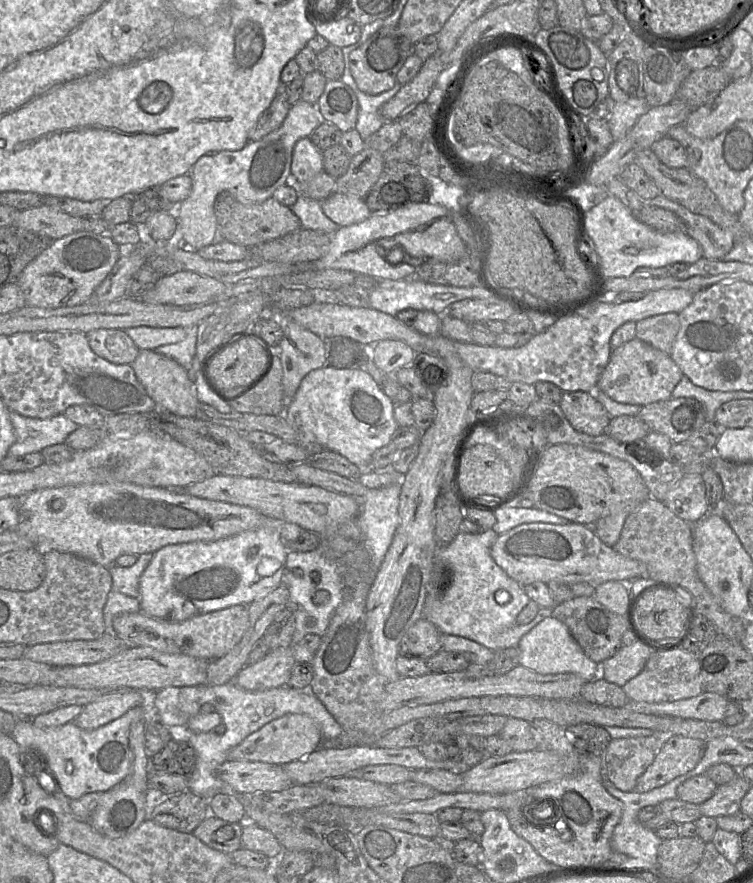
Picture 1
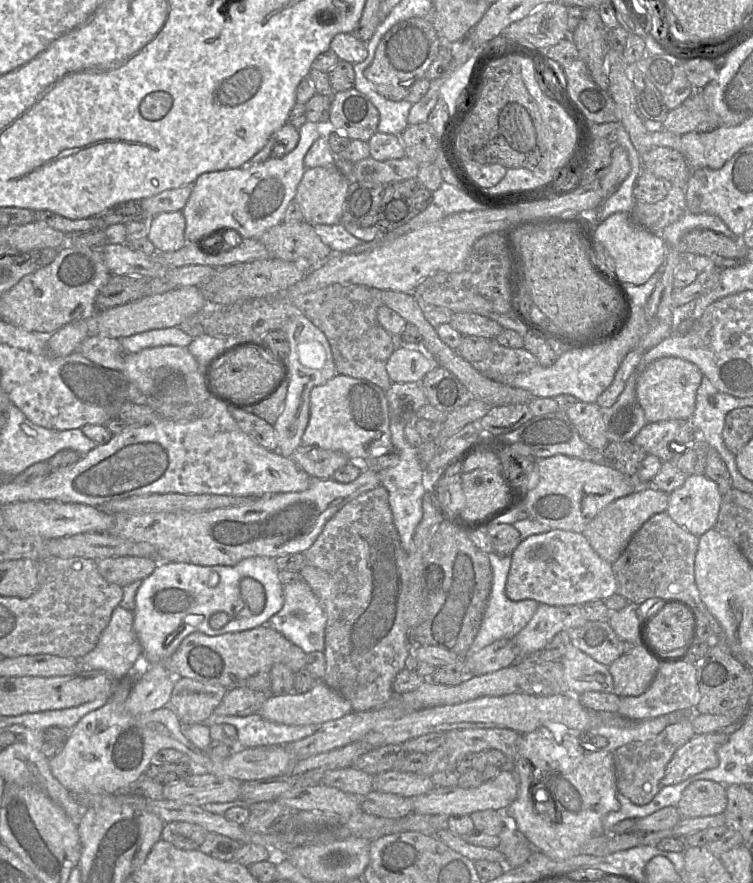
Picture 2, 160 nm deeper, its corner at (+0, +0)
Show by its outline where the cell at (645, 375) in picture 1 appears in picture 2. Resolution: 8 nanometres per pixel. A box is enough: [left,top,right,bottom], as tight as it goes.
[636,357,703,421]

